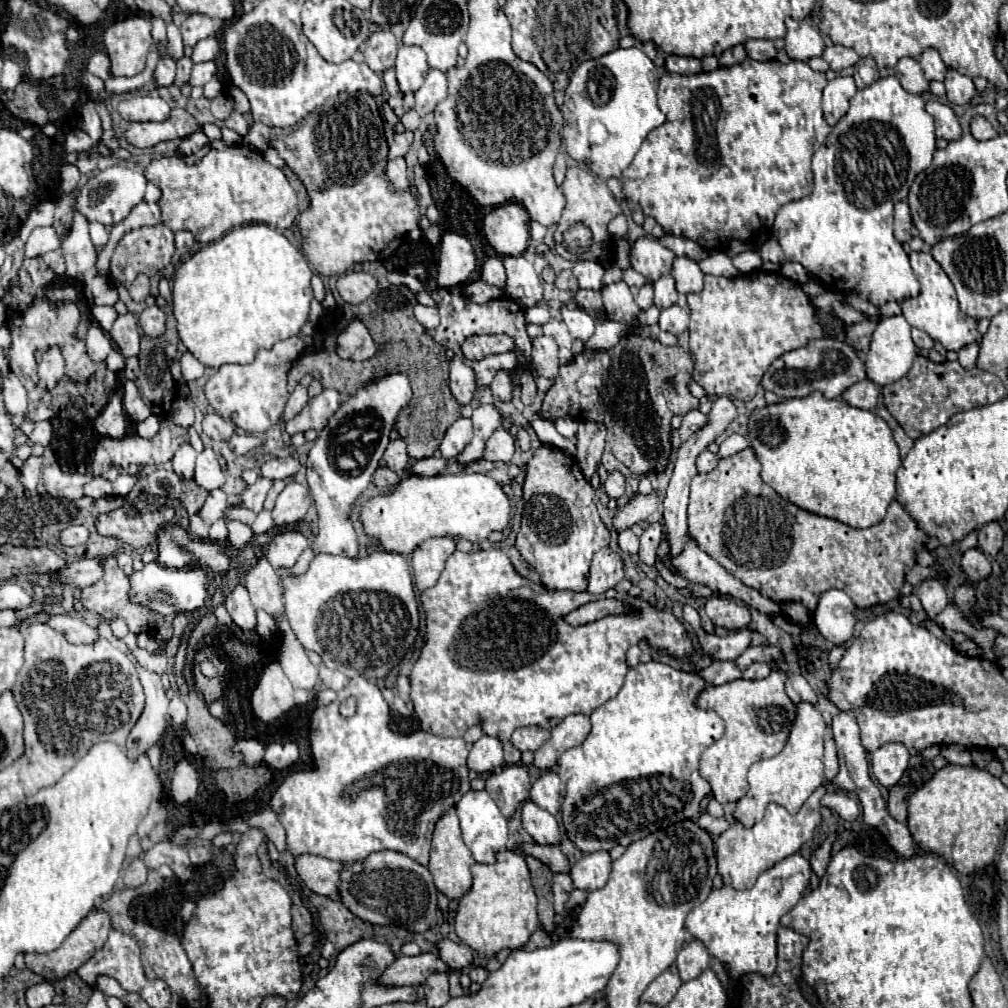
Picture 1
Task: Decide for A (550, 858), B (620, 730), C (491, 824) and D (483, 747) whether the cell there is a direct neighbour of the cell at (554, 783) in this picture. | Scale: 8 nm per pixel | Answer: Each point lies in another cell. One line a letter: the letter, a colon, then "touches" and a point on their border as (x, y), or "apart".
A: apart
B: touches (565, 787)
C: apart
D: apart

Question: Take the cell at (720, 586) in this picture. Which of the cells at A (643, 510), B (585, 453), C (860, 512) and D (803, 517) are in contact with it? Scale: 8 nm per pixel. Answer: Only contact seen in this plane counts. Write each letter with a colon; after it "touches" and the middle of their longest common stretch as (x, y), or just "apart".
A: apart
B: apart
C: apart
D: touches (731, 573)

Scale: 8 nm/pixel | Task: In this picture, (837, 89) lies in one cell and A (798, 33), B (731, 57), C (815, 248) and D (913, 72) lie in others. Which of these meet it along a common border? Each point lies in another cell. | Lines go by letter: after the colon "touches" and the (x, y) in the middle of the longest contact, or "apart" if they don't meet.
A: apart
B: apart
C: touches (847, 110)
D: apart

